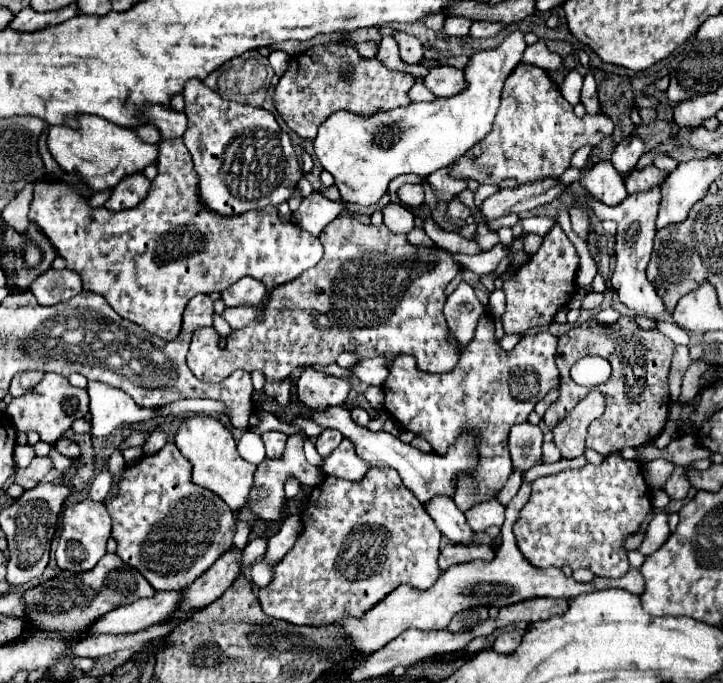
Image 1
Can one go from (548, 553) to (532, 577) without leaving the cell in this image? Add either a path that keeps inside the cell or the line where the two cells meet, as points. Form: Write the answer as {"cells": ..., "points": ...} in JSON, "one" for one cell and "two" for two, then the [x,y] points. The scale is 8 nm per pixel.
{"cells":"two","points":[[514,534],[519,550],[523,553],[524,559],[528,560],[528,563],[534,564],[537,568],[542,569],[550,567],[557,567],[561,569]]}

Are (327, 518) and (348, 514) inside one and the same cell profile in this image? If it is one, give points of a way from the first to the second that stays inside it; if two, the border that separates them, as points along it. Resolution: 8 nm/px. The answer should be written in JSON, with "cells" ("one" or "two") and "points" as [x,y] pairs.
{"cells":"one","points":[[340,528]]}

